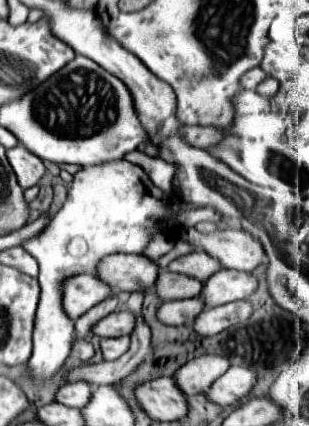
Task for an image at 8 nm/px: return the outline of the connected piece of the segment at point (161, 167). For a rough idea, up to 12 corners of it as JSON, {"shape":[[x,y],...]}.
{"shape":[[132,151],[124,159],[140,165],[162,191],[172,189],[174,167]]}

